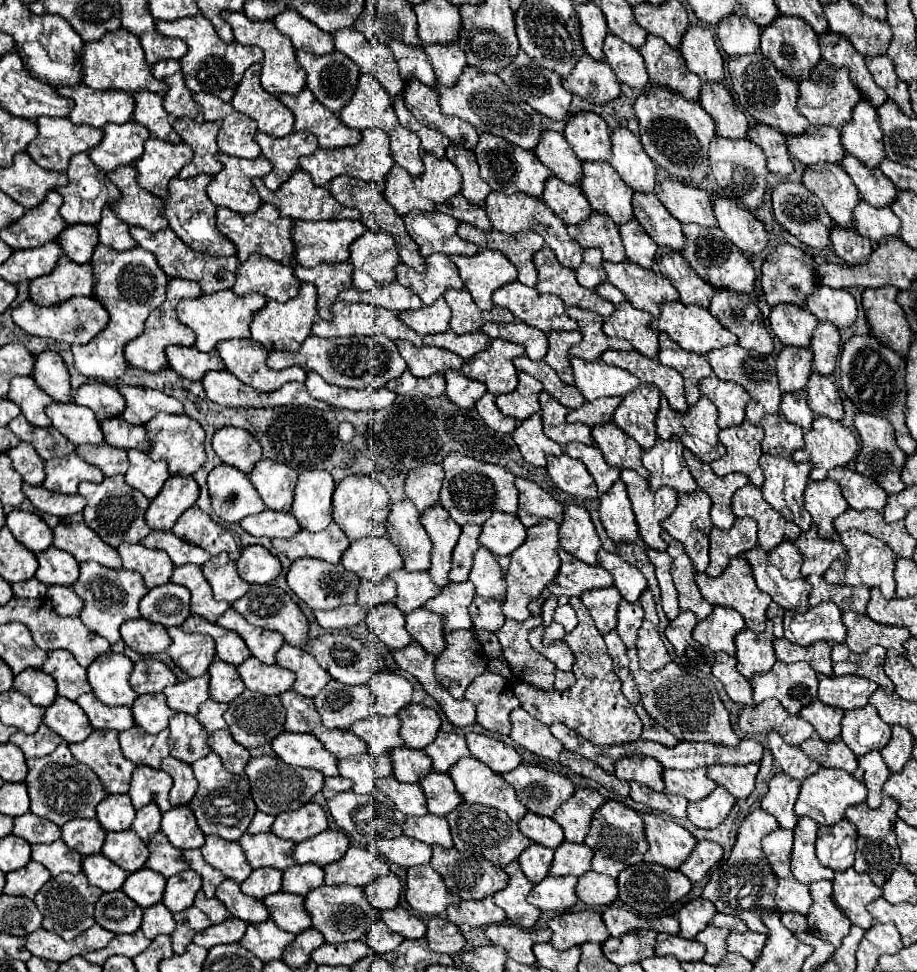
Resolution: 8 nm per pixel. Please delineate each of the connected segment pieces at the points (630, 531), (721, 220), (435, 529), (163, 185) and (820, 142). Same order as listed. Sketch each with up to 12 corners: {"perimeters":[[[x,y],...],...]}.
{"perimeters":[[[623,481],[599,497],[601,523],[615,543],[633,543],[637,523]],[[713,197],[719,229],[747,255],[767,247],[767,231],[747,209]],[[441,505],[421,523],[433,541],[429,575],[437,587],[449,583],[453,547],[461,527]],[[155,137],[135,161],[139,185],[167,199],[169,181],[191,161],[187,143]],[[813,127],[787,139],[803,165],[843,161],[835,127]]]}

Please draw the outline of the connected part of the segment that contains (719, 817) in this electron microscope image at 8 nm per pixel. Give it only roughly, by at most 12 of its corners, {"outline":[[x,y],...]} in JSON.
{"outline":[[717,787],[689,803],[689,821],[715,829],[729,817],[733,795]]}

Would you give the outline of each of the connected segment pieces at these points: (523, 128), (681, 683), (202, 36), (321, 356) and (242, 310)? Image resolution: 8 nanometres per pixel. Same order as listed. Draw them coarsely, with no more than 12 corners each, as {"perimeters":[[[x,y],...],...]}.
{"perimeters":[[[495,73],[435,85],[441,109],[535,149],[543,115]],[[677,663],[647,673],[643,707],[679,741],[737,747],[711,679]],[[203,15],[157,21],[189,45],[181,71],[193,93],[229,103],[259,47],[223,43]],[[317,335],[271,351],[275,371],[303,367],[347,389],[385,387],[407,371],[379,337]],[[219,291],[177,303],[179,321],[197,335],[199,351],[223,339],[251,337],[267,303]]]}

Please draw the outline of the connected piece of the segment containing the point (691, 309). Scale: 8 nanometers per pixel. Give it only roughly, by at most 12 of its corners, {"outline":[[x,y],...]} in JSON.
{"outline":[[663,303],[653,327],[685,351],[707,355],[737,335],[709,309]]}

